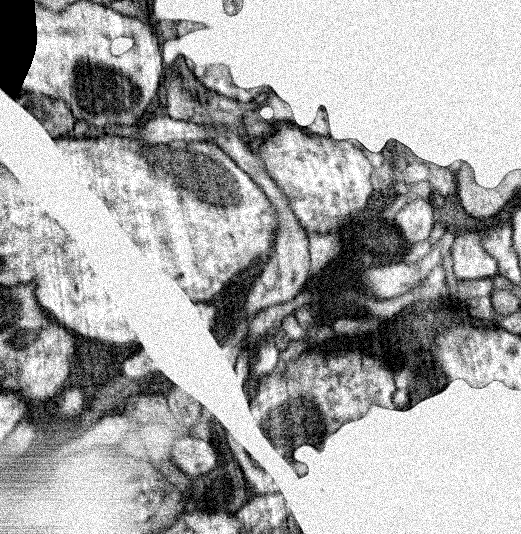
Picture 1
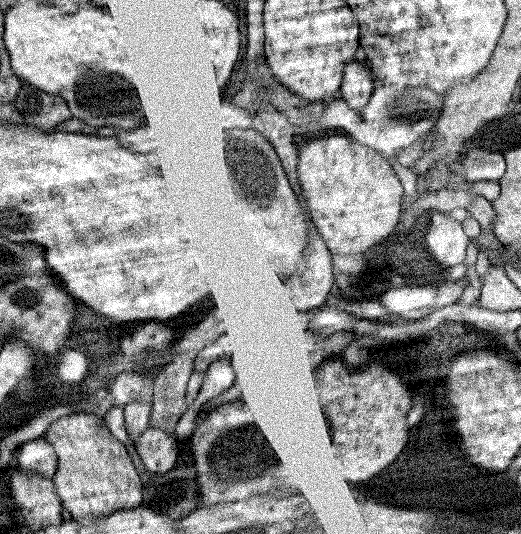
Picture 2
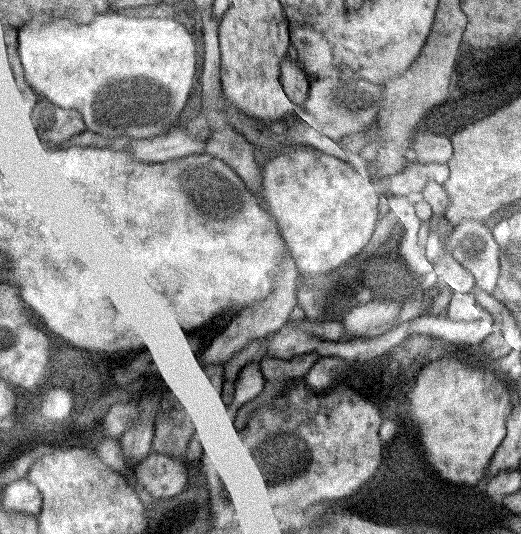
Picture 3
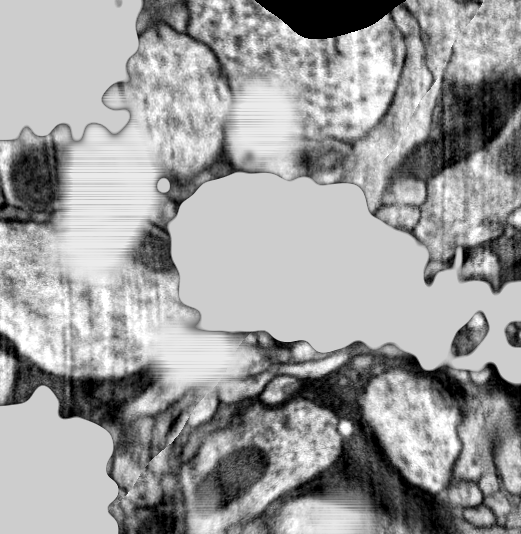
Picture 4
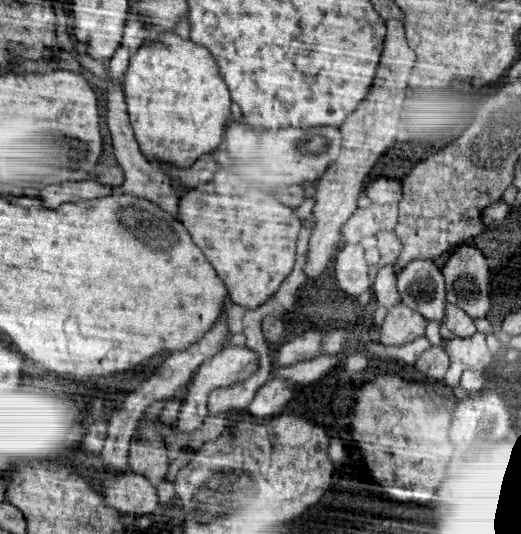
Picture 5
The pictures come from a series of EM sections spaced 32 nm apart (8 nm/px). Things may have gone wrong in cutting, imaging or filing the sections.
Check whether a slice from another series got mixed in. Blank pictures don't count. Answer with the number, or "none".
none

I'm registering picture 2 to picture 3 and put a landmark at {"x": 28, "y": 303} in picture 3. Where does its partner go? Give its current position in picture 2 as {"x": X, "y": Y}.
{"x": 51, "y": 264}

